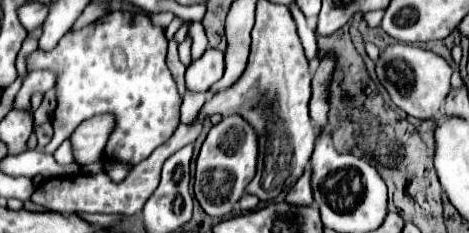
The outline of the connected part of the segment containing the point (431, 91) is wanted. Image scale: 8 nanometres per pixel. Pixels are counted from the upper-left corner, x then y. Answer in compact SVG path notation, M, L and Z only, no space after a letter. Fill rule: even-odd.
M408 44L388 46L376 62L376 74L382 86L388 90L390 100L408 116L414 116L418 120L432 120L434 114L440 112L442 102L446 100L452 88L452 68L448 66L448 62L430 50L422 50L418 46Z

